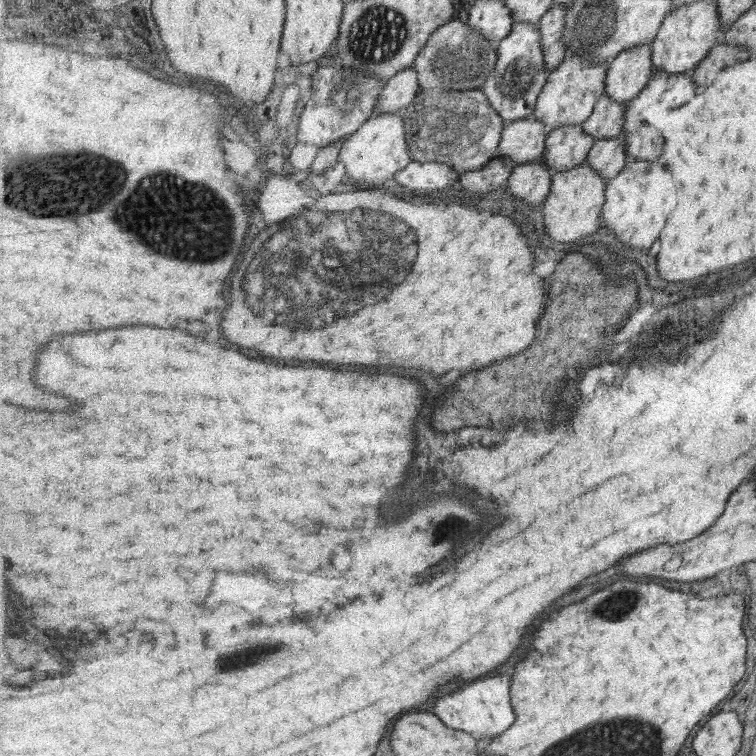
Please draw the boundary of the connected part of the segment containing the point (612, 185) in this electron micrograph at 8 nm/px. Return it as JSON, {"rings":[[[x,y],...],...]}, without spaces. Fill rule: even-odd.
{"rings":[[[630,160],[619,176],[608,181],[605,205],[601,211],[601,222],[608,229],[613,230],[619,242],[627,248],[651,248],[659,234],[663,232],[669,214],[677,204],[677,194],[673,188],[673,178],[669,168],[663,164],[647,162],[647,160]]]}

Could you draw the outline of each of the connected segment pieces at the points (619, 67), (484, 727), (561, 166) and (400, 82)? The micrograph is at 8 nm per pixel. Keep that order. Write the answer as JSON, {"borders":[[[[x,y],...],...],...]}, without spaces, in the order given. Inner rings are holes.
{"borders":[[[[652,46],[629,48],[609,64],[606,94],[611,100],[626,104],[645,89],[654,74]]],[[[497,674],[489,678],[481,677],[471,682],[463,682],[459,685],[450,685],[445,689],[445,694],[435,700],[432,712],[439,716],[440,720],[448,728],[471,733],[487,740],[491,736],[499,736],[516,724],[517,713],[511,700],[513,676]]],[[[571,124],[549,131],[543,162],[554,174],[573,170],[585,163],[598,139],[585,132],[581,124]]],[[[414,67],[398,72],[387,81],[386,87],[379,95],[375,115],[385,112],[402,112],[415,102],[421,91],[418,72]]]]}

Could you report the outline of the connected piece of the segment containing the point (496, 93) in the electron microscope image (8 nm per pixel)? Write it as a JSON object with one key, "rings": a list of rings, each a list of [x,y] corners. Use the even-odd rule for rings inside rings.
{"rings":[[[529,22],[514,23],[514,28],[507,38],[498,43],[499,62],[489,73],[483,92],[494,105],[499,116],[506,124],[525,119],[533,114],[541,88],[547,84],[551,70],[547,70],[546,53],[542,47],[543,34],[538,25]]]}

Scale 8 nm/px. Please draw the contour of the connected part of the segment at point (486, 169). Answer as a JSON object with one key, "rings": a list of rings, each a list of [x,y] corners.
{"rings":[[[496,156],[489,160],[481,170],[471,170],[460,175],[464,192],[477,194],[504,188],[513,174],[516,163],[506,157]]]}

